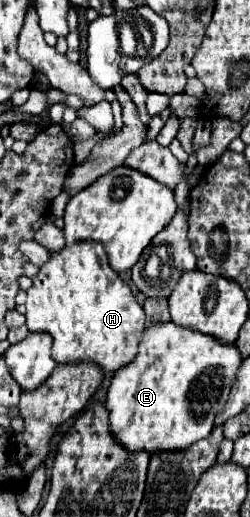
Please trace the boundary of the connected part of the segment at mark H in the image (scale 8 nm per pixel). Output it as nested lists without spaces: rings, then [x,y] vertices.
[[[80,241],[64,247],[60,253],[52,253],[50,261],[40,267],[40,273],[32,279],[26,301],[26,327],[30,333],[52,335],[52,357],[56,363],[94,363],[104,375],[114,375],[126,363],[138,355],[140,333],[144,331],[144,311],[132,295],[130,287],[110,269],[106,251],[96,241]]]

